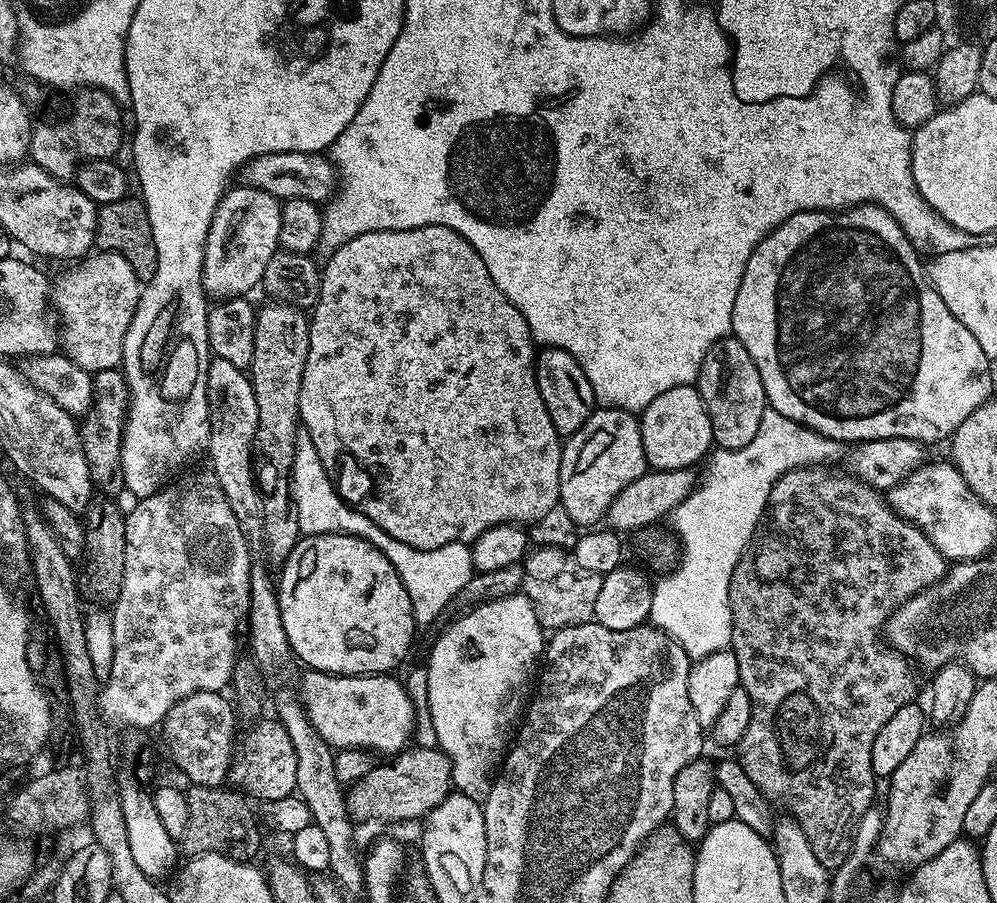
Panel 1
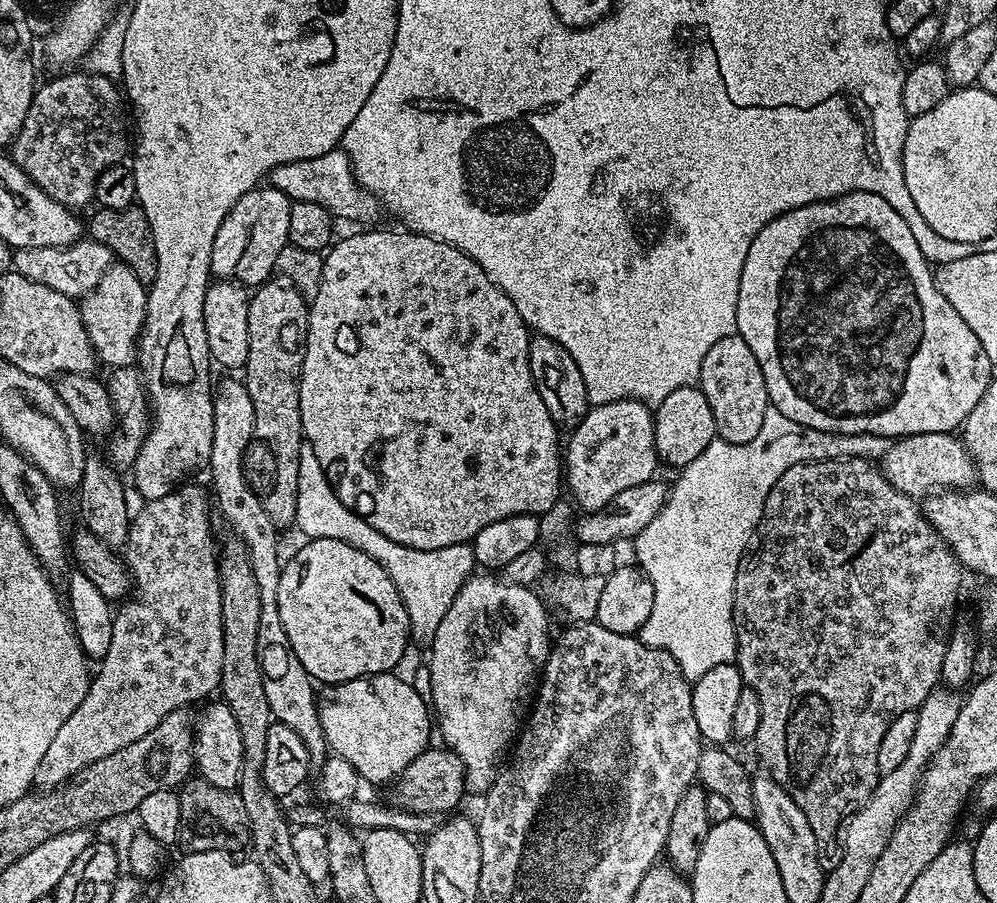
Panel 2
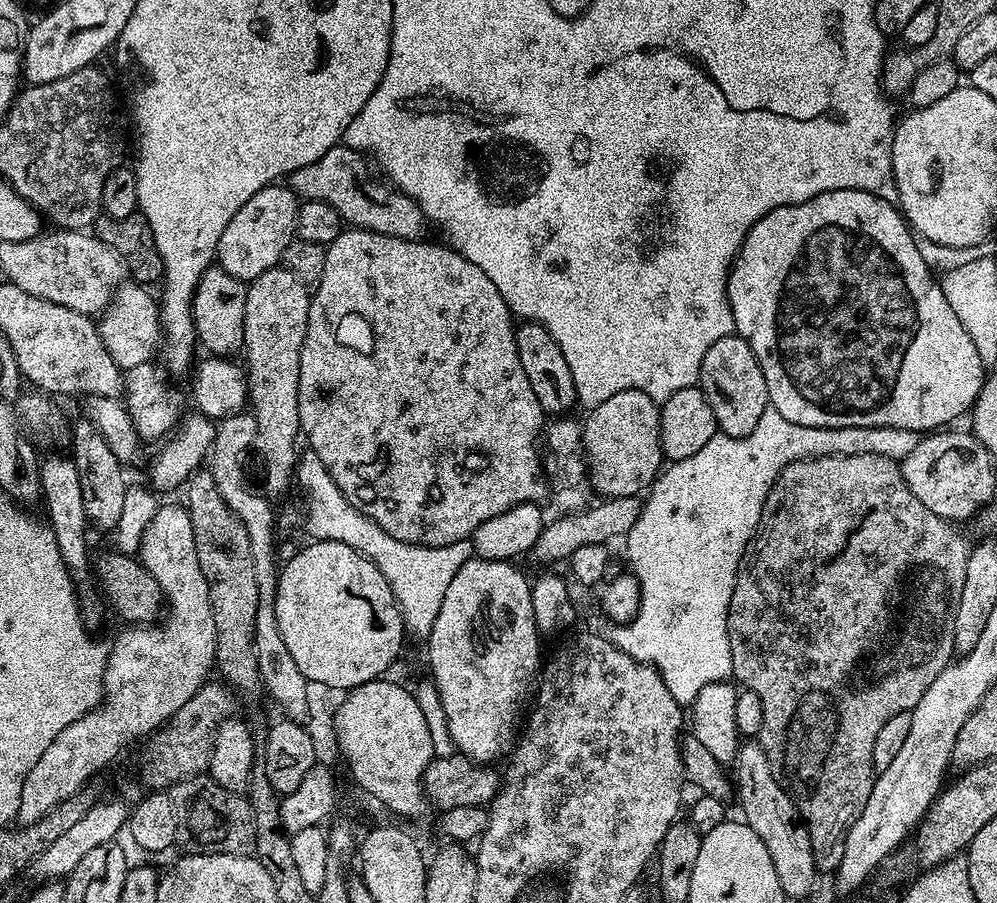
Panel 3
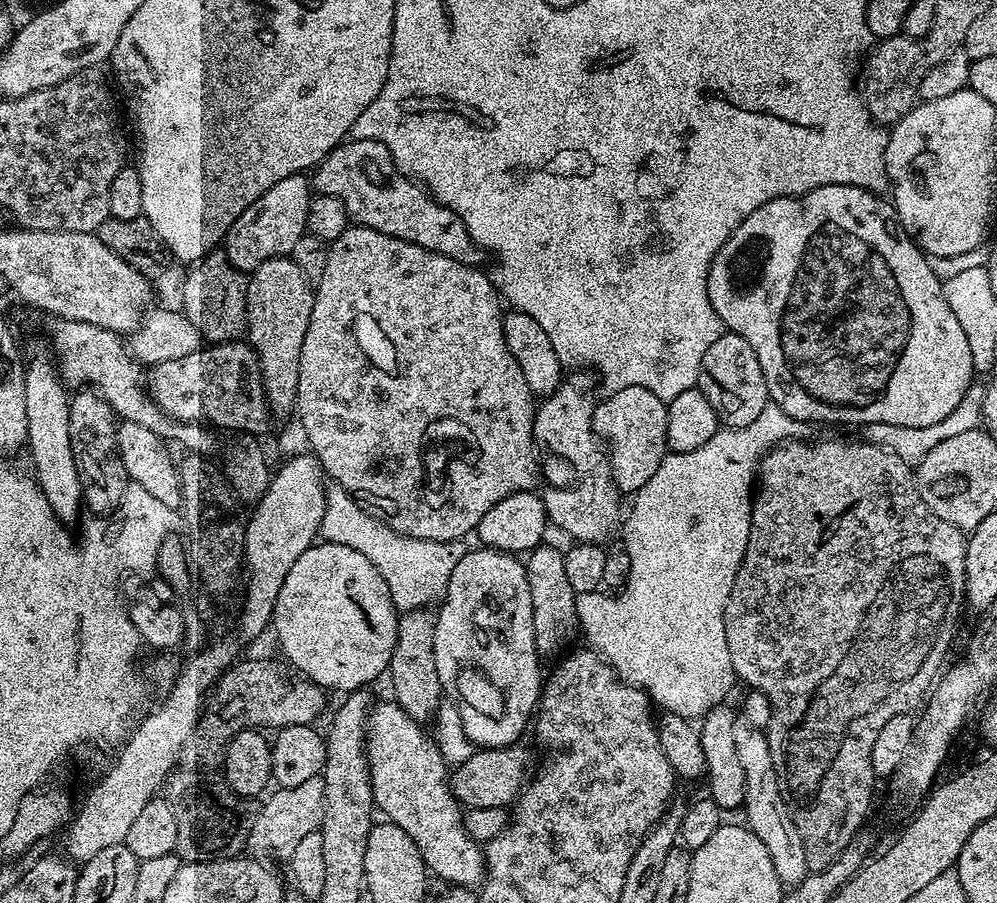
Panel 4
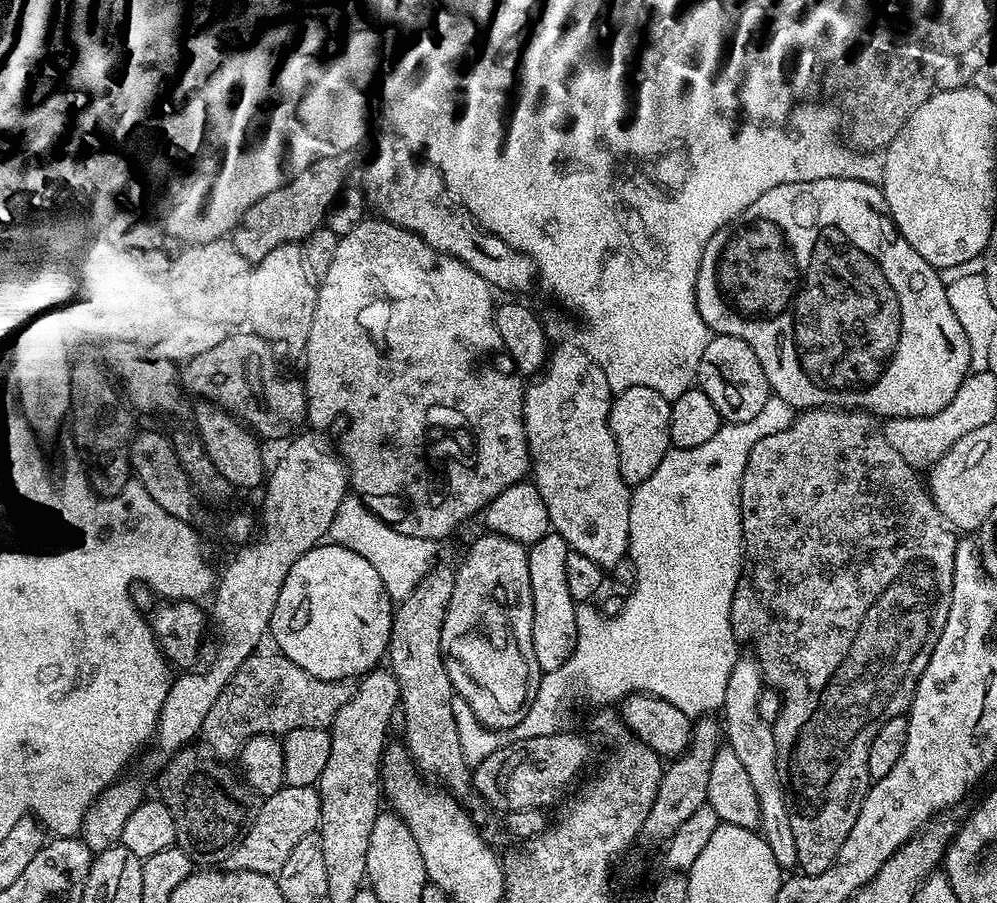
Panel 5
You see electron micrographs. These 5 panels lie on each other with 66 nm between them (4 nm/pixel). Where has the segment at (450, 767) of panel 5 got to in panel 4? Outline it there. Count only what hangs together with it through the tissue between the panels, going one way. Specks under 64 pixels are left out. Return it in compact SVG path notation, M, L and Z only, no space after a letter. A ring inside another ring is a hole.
M428 608L405 612L398 619L398 638L390 665L395 701L408 716L421 722L431 721L442 703L438 666L434 666L434 626L436 617Z

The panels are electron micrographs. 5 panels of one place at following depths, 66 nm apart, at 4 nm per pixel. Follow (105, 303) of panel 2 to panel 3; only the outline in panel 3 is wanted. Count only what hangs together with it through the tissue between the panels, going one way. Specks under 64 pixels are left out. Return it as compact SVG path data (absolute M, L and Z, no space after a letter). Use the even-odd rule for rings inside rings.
M125 282L112 293L112 301L108 307L104 309L98 320L100 329L100 337L106 346L106 350L110 350L110 358L114 358L114 362L121 368L127 370L134 366L142 366L149 363L153 359L152 355L157 355L158 349L162 344L162 325L160 322L160 309L158 300L155 295L151 296L149 289L145 285L135 282Z

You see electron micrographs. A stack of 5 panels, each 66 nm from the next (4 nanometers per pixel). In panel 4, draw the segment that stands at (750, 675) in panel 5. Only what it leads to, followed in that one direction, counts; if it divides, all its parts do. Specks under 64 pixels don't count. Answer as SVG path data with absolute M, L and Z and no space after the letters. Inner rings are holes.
M738 722L734 726L734 750L738 750L738 759L742 774L746 777L746 790L742 812L748 815L746 827L766 846L770 862L774 862L774 874L778 874L781 885L791 886L805 880L810 875L806 866L806 850L802 847L802 837L792 821L792 811L788 809L780 784L776 781L774 758L770 758L770 742L759 728Z

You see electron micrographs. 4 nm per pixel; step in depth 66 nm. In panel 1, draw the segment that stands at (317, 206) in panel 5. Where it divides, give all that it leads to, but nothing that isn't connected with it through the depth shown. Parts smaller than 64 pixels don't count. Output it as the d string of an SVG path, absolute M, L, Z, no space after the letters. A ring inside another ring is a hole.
M229 187L212 219L204 247L202 282L212 298L244 296L251 288L261 287L266 266L280 248L281 201L257 188Z

